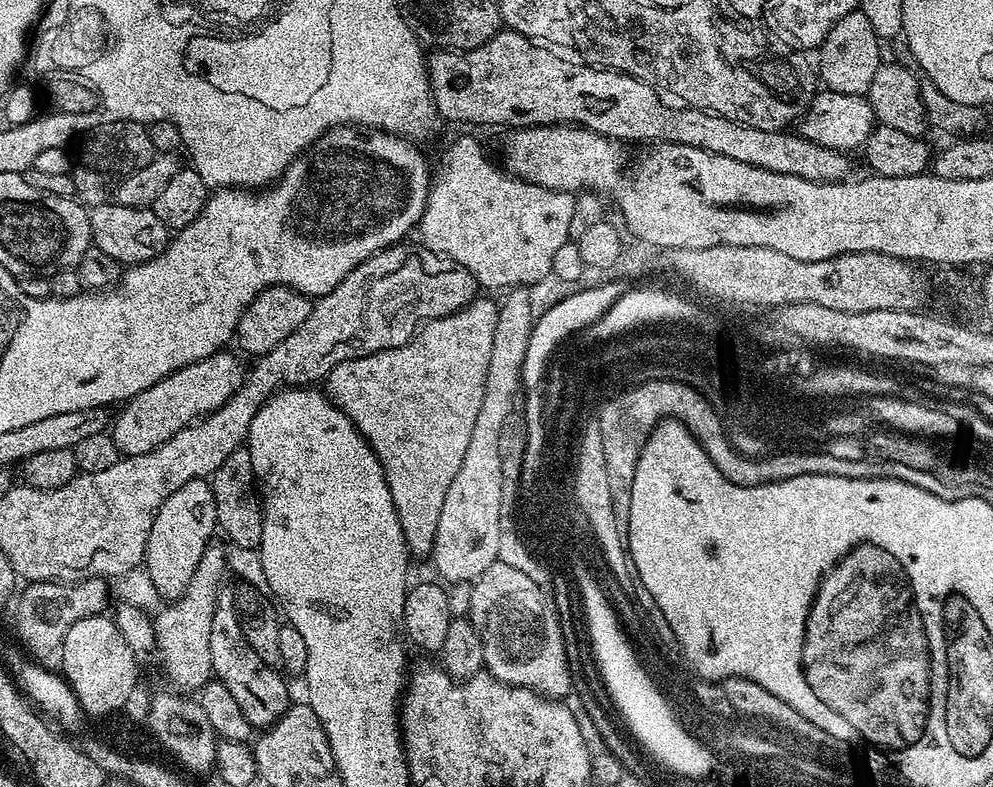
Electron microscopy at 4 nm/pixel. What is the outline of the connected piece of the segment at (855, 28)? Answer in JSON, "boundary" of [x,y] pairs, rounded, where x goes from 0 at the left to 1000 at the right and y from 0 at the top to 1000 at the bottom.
{"boundary":[[[863,13],[852,18],[852,23],[848,23],[838,34],[836,43],[832,43],[825,58],[825,105],[835,117],[873,122],[876,104],[880,104],[880,94],[884,94],[888,80],[886,56],[887,47],[882,44],[880,33],[876,33],[876,23],[872,23],[870,15]]]}

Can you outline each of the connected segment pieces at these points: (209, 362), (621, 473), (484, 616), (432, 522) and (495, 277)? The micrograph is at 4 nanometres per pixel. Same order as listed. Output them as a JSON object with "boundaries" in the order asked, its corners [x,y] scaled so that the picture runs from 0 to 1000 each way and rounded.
{"boundaries":[[[[230,445],[217,447],[211,455],[203,455],[178,473],[172,473],[165,483],[143,496],[143,501],[128,510],[120,520],[121,530],[118,534],[116,530],[111,544],[113,560],[117,563],[122,577],[147,577],[175,557],[179,546],[197,537],[202,529],[209,529],[225,516],[248,482],[248,468],[242,464],[243,454],[238,452],[233,452]]],[[[655,488],[642,498],[632,499],[628,507],[620,508],[618,515],[608,520],[608,574],[612,574],[612,610],[616,610],[616,635],[620,635],[624,671],[633,668],[632,610],[636,610],[636,590],[640,590],[640,574],[645,574],[649,549],[657,544],[657,534],[661,534],[661,529],[673,529],[673,524],[677,524],[677,529],[685,529],[685,518],[689,518],[689,524],[697,524],[693,513],[705,513],[706,503],[681,488]]],[[[501,714],[475,742],[473,787],[487,813],[486,848],[499,864],[515,869],[517,874],[535,874],[549,887],[568,887],[577,878],[576,853],[572,845],[570,816],[566,806],[564,787],[560,779],[559,761],[553,748],[538,740],[534,729],[526,728],[518,719]]],[[[480,379],[463,396],[433,408],[411,437],[344,460],[328,479],[330,507],[352,531],[387,593],[387,606],[405,663],[405,679],[416,708],[430,708],[434,703],[449,623],[453,623],[453,612],[457,612],[457,602],[461,602],[461,592],[469,582],[469,567],[473,567],[473,551],[477,551],[477,536],[481,536],[481,521],[485,521],[497,409],[502,409],[501,382]]],[[[463,173],[447,193],[447,210],[438,220],[431,241],[431,255],[421,286],[422,309],[434,320],[442,320],[477,348],[480,362],[487,366],[515,368],[536,362],[556,346],[558,323],[577,299],[576,278],[580,274],[581,250],[541,234],[521,229],[491,205],[487,188],[475,173]]]]}

